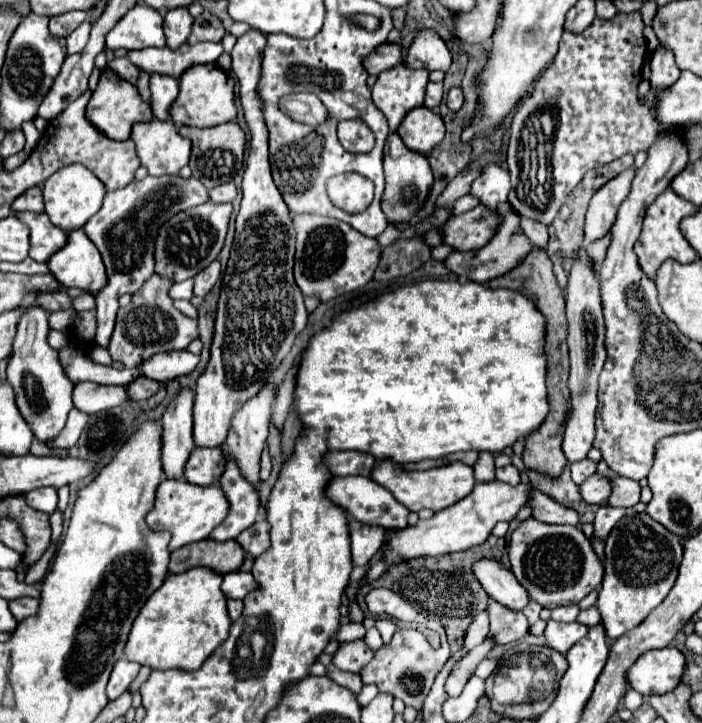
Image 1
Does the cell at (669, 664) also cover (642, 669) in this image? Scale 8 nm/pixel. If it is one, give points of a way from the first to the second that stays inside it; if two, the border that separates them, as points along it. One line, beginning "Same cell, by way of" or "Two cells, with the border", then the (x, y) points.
Same cell, by way of (656, 672)

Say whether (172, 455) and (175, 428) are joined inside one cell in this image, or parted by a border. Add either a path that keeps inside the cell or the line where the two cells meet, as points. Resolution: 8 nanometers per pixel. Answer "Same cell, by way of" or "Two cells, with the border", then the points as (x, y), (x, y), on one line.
Same cell, by way of (173, 442)

